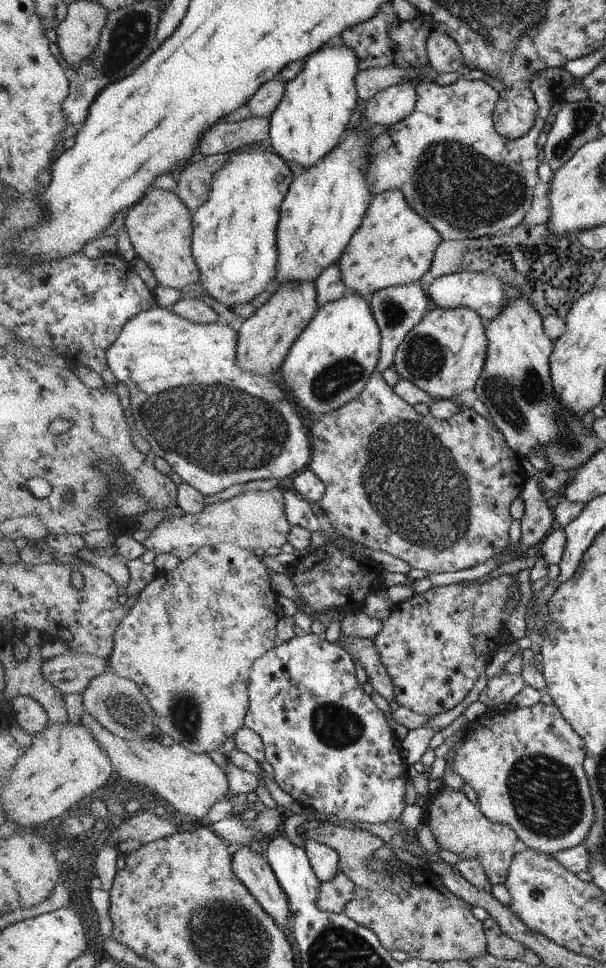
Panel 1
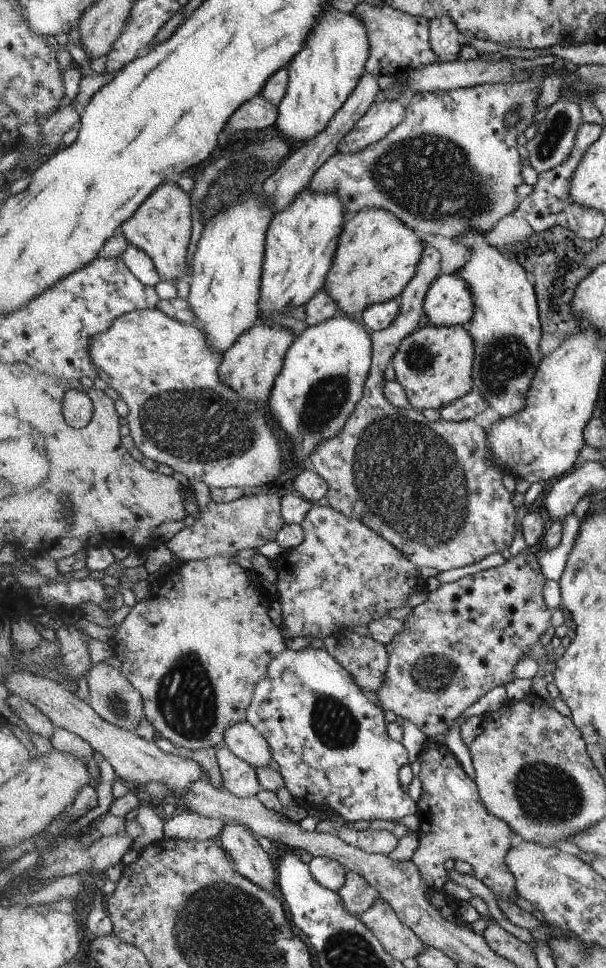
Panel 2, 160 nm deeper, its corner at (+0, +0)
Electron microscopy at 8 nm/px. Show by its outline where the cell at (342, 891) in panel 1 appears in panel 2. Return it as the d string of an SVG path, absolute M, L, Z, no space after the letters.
M347 871L345 874L345 883L341 889L337 890L344 909L351 916L360 916L372 905L382 898L381 894L368 884L368 881L354 871Z

